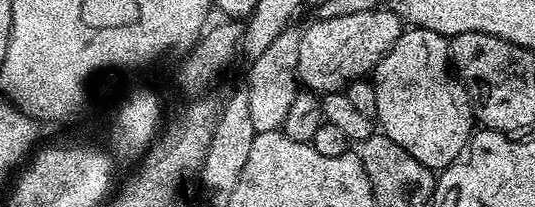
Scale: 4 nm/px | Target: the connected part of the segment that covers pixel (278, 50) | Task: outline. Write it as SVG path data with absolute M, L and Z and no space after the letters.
M289 24L285 27L266 51L249 65L251 68L246 87L250 96L251 121L257 133L281 129L283 120L287 118L288 110L292 106L292 100L299 91L297 73L303 27L296 25Z

